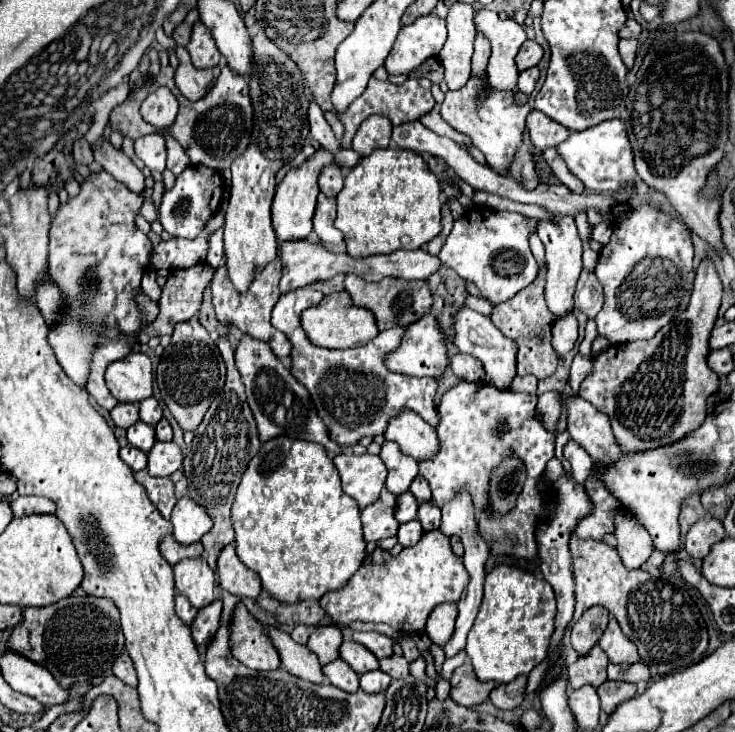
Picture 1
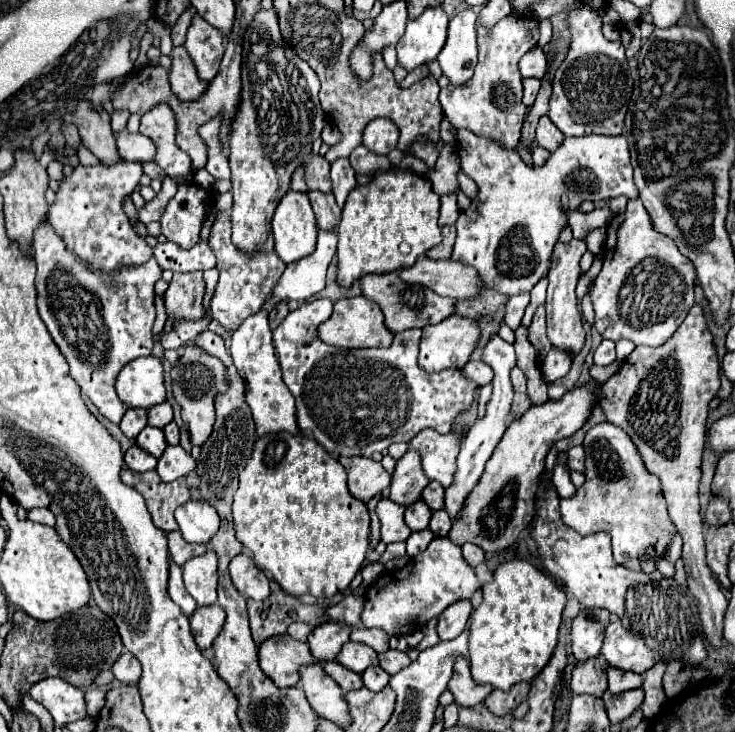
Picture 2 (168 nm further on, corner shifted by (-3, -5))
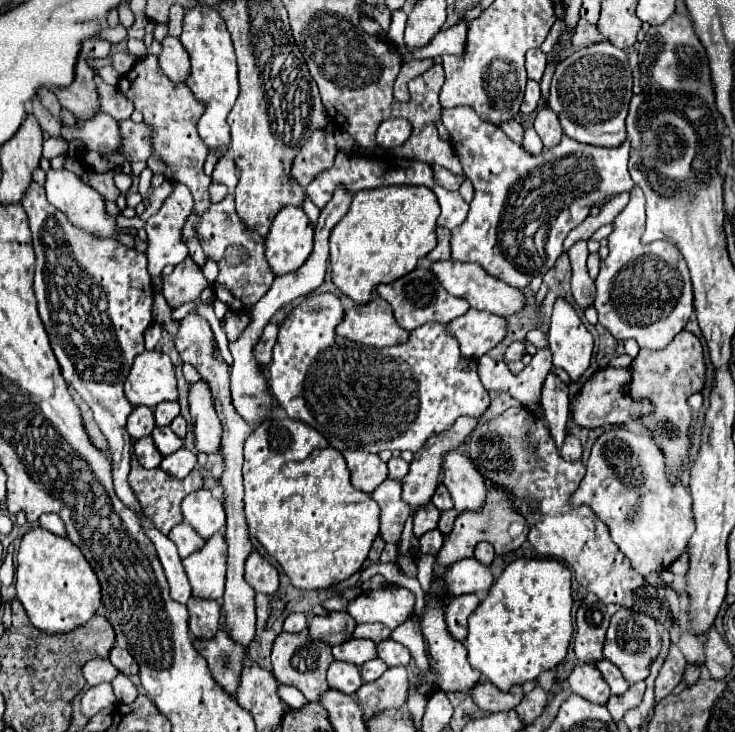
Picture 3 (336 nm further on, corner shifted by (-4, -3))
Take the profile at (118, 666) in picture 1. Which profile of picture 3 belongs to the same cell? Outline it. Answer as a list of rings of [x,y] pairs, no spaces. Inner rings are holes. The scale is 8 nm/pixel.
[[[114,646],[114,648],[112,648],[108,660],[110,660],[122,674],[128,674],[128,676],[138,674],[138,664],[136,664],[136,660],[134,660],[126,650],[122,650],[120,646]]]

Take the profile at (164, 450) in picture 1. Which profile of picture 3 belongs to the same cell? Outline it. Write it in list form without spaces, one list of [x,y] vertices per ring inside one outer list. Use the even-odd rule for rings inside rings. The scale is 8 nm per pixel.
[[[180,448],[180,450],[164,456],[162,464],[160,464],[160,468],[174,478],[188,476],[194,470],[194,466],[196,466],[196,454],[186,448]]]

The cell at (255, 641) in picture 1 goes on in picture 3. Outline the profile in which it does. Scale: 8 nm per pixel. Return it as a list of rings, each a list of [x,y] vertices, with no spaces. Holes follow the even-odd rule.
[[[302,630],[298,634],[290,634],[290,632],[282,632],[276,640],[274,640],[274,648],[272,648],[272,672],[276,676],[276,680],[280,684],[290,684],[296,686],[310,702],[318,700],[318,696],[328,690],[326,684],[326,670],[332,662],[332,650],[330,646],[326,646],[324,642],[314,640],[314,646],[310,642],[308,630]],[[294,656],[296,656],[296,668],[294,668]]]

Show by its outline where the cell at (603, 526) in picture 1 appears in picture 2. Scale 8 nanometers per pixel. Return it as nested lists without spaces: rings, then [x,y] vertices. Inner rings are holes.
[[[603,422],[587,432],[583,448],[587,454],[585,484],[571,498],[561,500],[563,522],[581,536],[607,532],[613,540],[613,558],[621,566],[625,556],[661,558],[677,530],[669,520],[659,478],[645,468],[631,436],[611,422]]]

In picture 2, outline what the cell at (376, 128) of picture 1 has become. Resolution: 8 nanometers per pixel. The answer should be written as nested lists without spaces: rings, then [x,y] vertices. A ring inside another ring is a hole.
[[[375,118],[363,132],[363,146],[377,154],[389,154],[399,140],[399,128],[389,118]]]

